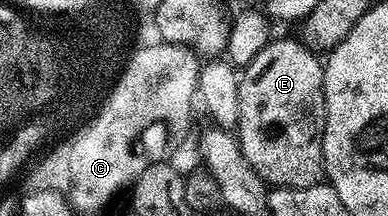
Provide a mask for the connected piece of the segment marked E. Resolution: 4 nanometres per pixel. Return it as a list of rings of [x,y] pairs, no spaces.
[[[272,38],[271,42],[265,45],[265,49],[261,49],[261,53],[257,53],[257,57],[253,57],[253,61],[249,61],[249,65],[242,68],[239,77],[239,104],[241,105],[241,113],[237,124],[237,138],[245,153],[245,161],[249,161],[249,165],[253,165],[253,169],[257,169],[257,173],[264,183],[276,187],[305,188],[312,187],[314,183],[324,182],[323,134],[325,133],[327,110],[325,109],[325,89],[323,88],[323,63],[305,44],[298,43],[295,39]]]

